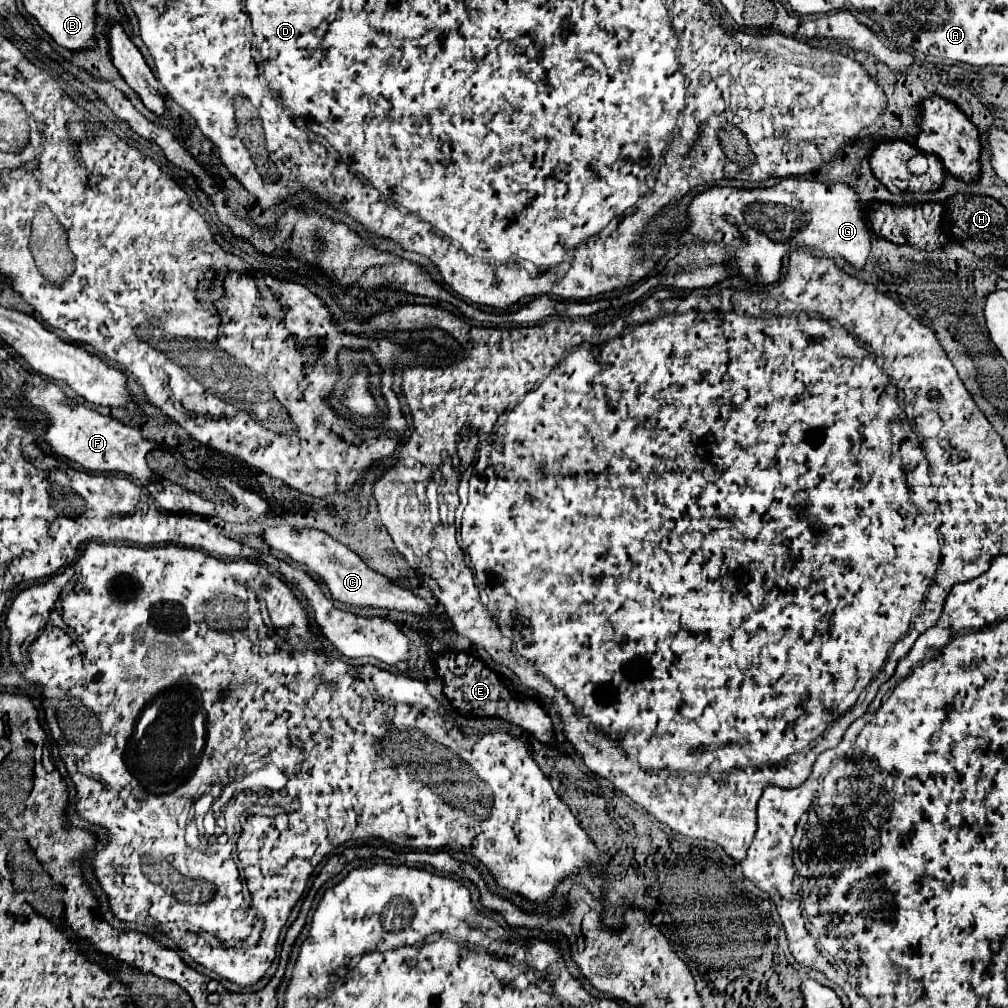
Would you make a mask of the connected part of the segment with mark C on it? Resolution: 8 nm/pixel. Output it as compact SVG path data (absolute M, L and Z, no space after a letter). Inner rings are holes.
M288 526L268 528L264 532L264 540L270 548L286 552L292 560L304 564L308 570L316 572L326 586L334 600L348 604L348 606L362 606L362 608L384 608L384 610L404 610L410 614L420 614L424 618L430 616L430 606L422 598L414 596L410 590L400 588L390 578L380 572L374 572L364 564L364 560L348 550L344 544L330 538L326 532L320 530L292 530Z

